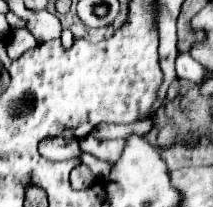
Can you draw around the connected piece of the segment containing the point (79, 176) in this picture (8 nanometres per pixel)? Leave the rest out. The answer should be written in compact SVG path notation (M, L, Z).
M82 163L78 169L72 171L70 181L72 181L74 189L84 189L84 187L90 187L92 183L96 183L96 175Z

